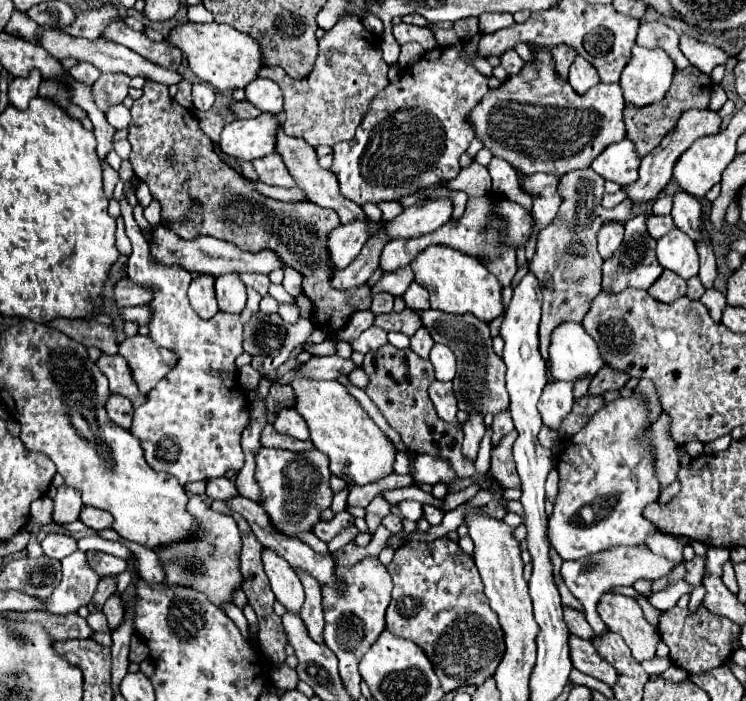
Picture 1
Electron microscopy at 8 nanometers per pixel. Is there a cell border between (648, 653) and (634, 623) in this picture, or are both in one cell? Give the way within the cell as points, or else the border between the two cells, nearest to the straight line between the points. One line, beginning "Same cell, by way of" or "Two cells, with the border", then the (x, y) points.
Same cell, by way of (635, 639)

